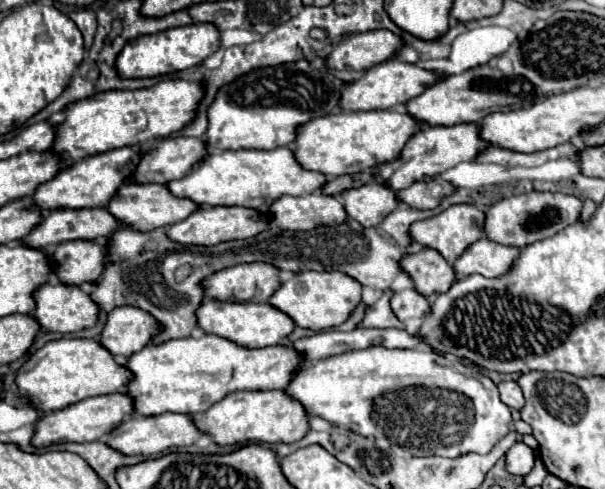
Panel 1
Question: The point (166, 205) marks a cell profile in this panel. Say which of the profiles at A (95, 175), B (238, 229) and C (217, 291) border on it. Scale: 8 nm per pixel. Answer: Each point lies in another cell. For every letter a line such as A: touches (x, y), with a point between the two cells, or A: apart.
A: touches (114, 193)
B: touches (184, 218)
C: apart

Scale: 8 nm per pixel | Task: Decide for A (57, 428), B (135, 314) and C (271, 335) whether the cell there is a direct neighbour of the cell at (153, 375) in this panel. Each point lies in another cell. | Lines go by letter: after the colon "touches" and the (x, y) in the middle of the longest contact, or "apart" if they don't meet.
A: touches (130, 399)
B: touches (140, 349)
C: touches (238, 344)

